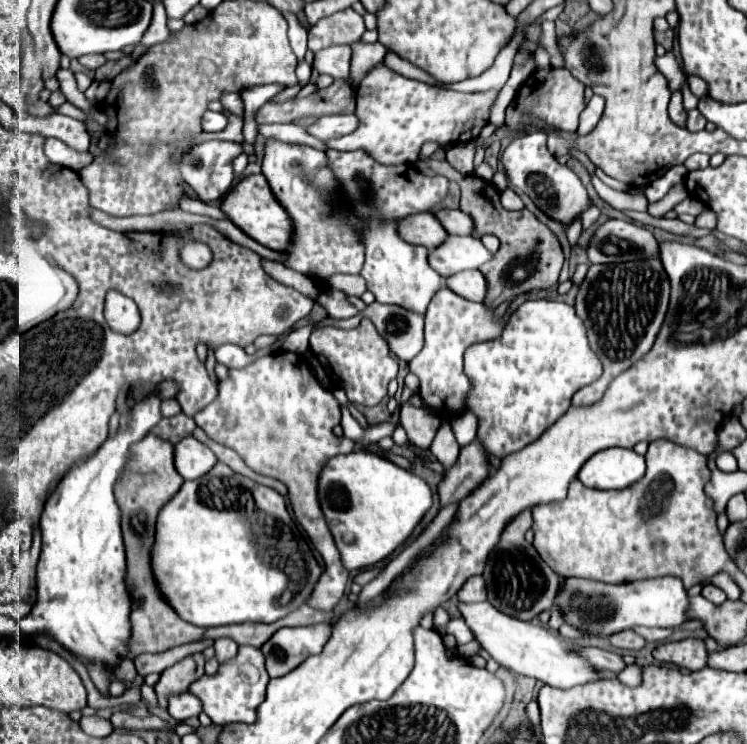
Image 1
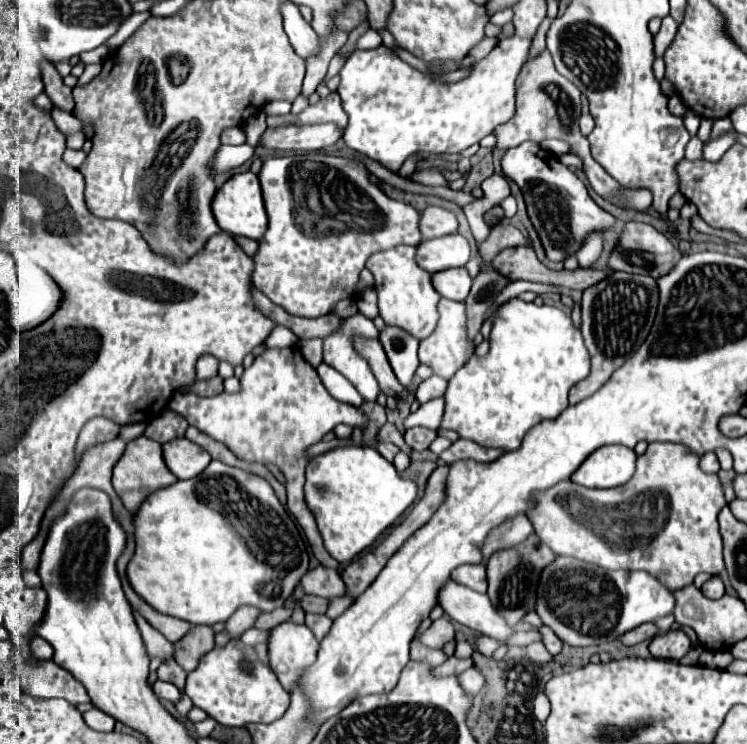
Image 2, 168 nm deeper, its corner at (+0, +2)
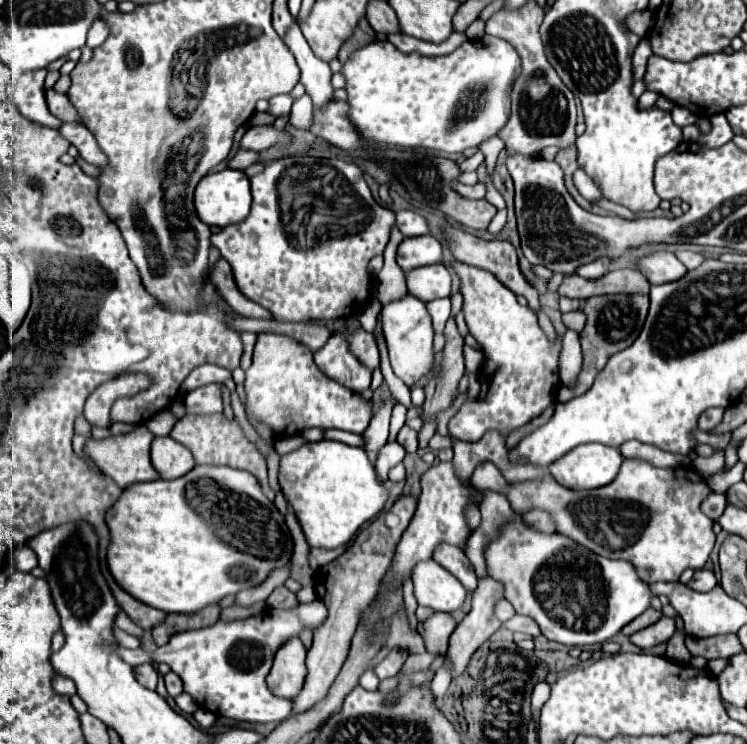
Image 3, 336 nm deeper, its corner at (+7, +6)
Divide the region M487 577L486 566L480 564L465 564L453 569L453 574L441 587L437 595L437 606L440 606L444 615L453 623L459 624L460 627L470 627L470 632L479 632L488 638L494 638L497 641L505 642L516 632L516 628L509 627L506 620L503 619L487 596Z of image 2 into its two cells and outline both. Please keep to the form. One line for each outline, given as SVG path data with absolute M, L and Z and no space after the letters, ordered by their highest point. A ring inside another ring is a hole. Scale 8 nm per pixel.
M483 563L458 566L453 569L450 578L465 587L470 587L470 590L487 594L486 566Z
M451 578L445 582L444 586L441 587L440 593L437 595L437 606L443 609L444 615L453 623L459 624L462 628L465 628L464 625L466 625L466 627L470 627L470 632L479 632L499 642L505 642L517 630L516 628L509 627L506 620L496 612L487 594L470 590L470 587L465 587Z

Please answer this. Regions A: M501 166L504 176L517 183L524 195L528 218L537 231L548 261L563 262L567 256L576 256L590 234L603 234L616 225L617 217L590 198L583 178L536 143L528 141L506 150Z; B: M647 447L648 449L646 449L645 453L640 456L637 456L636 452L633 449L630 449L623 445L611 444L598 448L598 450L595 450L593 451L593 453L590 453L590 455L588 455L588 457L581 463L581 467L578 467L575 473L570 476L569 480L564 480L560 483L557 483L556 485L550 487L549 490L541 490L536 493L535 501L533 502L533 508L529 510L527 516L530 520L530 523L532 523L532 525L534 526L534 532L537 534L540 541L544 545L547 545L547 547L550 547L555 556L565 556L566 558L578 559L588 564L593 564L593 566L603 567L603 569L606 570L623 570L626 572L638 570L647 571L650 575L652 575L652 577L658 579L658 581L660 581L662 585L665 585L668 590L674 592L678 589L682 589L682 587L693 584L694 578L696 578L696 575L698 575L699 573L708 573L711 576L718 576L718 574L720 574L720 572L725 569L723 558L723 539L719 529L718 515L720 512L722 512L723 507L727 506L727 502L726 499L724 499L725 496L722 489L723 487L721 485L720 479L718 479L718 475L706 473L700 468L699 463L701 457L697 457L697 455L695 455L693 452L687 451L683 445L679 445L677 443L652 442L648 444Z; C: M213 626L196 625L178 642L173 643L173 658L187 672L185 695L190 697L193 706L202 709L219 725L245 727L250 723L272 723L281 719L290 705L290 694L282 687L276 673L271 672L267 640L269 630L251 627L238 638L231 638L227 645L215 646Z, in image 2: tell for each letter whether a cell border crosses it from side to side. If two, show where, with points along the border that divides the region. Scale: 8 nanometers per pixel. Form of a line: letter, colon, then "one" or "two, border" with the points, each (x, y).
A: one
B: two, border (637, 456), (635, 458), (633, 475), (620, 486), (593, 488), (568, 480)
C: two, border (214, 645), (199, 659), (197, 665), (187, 672)

